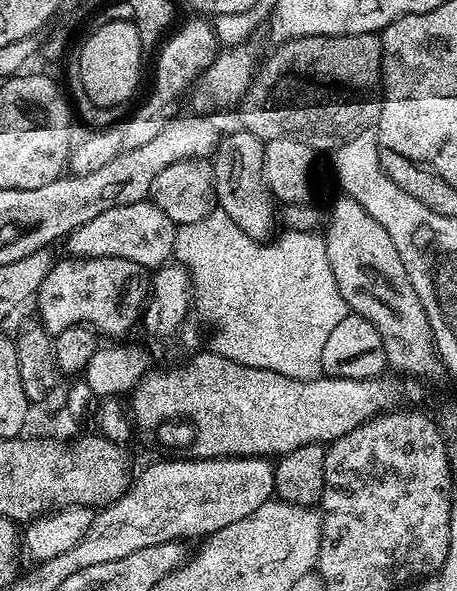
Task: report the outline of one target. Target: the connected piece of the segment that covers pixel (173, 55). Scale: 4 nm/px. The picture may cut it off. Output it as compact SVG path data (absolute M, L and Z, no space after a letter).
M191 18L195 19L189 20L171 40L167 39L158 48L159 56L155 59L155 80L151 83L151 96L144 101L143 108L128 123L122 124L124 148L137 149L153 141L157 133L165 130L176 118L174 115L179 107L179 98L183 94L184 98L192 90L195 80L199 78L199 72L214 63L216 55L219 54L221 42L215 34L214 26L206 18Z

